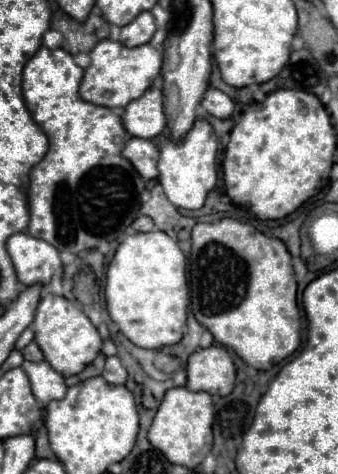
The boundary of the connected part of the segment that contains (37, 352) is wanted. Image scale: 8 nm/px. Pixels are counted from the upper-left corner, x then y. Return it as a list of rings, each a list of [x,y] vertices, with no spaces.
[[[35,342],[27,344],[27,346],[21,350],[21,354],[23,354],[25,360],[31,360],[31,362],[41,362],[41,360],[43,360],[43,352],[41,352],[41,348],[39,348]]]

